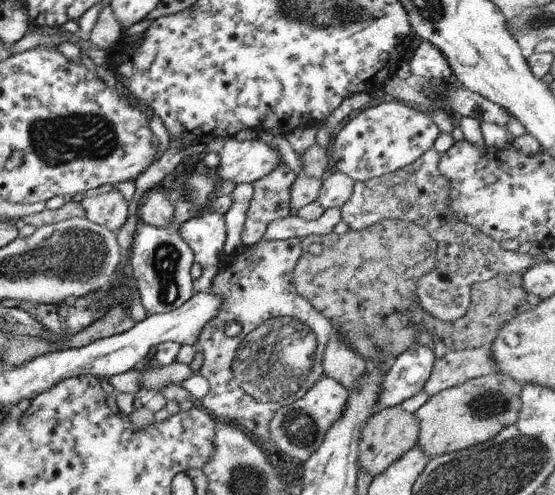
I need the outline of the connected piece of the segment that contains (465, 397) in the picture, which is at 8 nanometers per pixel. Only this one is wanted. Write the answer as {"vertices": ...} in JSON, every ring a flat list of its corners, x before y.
{"vertices":[[499,372,472,378,461,385,443,389,411,413,419,421,415,445,427,459,474,447,497,435,517,419,521,406,521,383]]}

